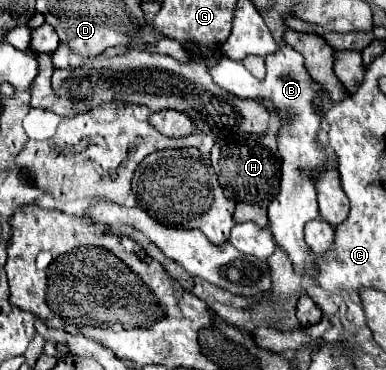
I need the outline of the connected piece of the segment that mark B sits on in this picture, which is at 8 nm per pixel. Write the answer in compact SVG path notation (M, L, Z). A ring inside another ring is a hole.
M282 45L274 55L268 57L268 73L264 81L256 81L242 63L236 63L228 57L222 57L212 69L212 79L216 85L226 89L228 93L240 97L240 99L262 99L268 98L272 101L276 113L282 117L282 127L278 133L278 147L282 155L282 181L280 181L280 193L268 207L268 217L272 225L272 235L276 243L288 253L292 259L296 271L306 273L310 277L316 275L316 269L312 267L314 259L308 255L308 245L304 243L304 225L318 215L318 201L316 201L316 189L310 179L312 169L320 169L328 157L326 149L320 145L318 131L324 117L314 113L312 99L316 97L316 89L312 87L312 79L304 67L304 59L298 51L294 51L288 45ZM284 115L290 115L292 119L286 121Z

